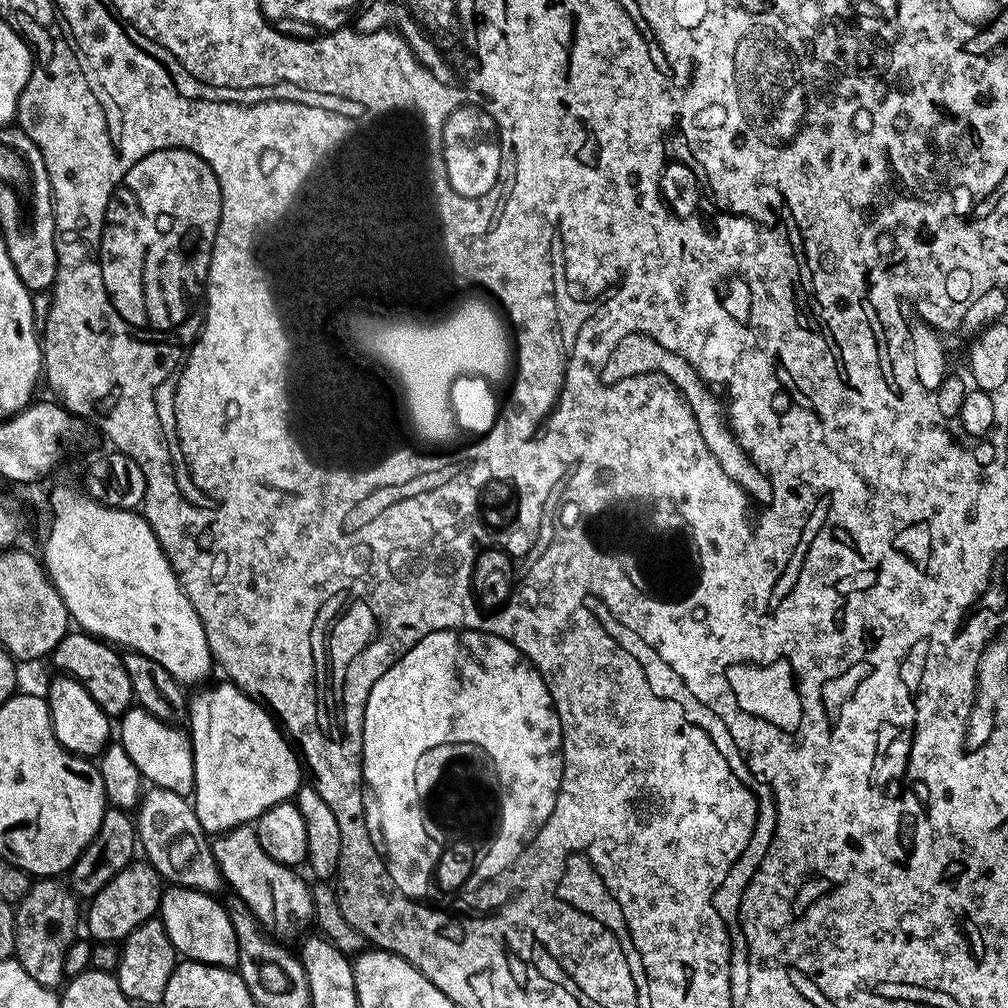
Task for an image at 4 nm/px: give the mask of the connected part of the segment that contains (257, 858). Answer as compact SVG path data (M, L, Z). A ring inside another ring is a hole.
M253 825L232 828L217 835L212 840L212 853L223 881L244 900L268 936L299 937L305 931L303 928L313 919L310 884L296 873L299 871L295 867L274 862L274 858L262 850Z

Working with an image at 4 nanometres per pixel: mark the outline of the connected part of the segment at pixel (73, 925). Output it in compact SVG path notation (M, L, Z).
M40 878L28 887L28 892L15 907L15 950L14 958L19 962L26 974L38 982L39 985L50 989L57 989L65 979L64 958L70 945L76 939L78 920L82 914L78 912L77 897L63 884L54 878Z

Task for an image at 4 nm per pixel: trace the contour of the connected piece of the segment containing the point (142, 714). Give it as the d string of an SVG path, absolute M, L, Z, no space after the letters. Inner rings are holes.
M139 706L129 708L123 716L119 717L118 724L120 724L118 743L126 750L126 754L130 754L130 762L138 766L141 777L149 785L174 790L174 794L179 796L192 796L194 758L192 741L187 731L164 723Z

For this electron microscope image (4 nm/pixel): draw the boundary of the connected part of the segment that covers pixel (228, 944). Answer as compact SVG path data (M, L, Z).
M165 887L160 897L158 919L166 926L166 934L170 934L170 942L181 957L197 964L214 964L217 968L237 967L239 950L234 928L215 895L193 888Z

